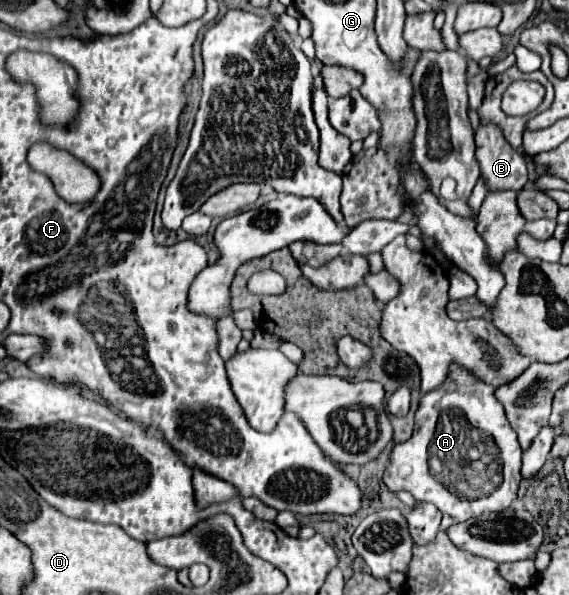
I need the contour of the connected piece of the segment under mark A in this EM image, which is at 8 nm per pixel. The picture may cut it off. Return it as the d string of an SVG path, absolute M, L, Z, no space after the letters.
M452 363L446 381L434 391L422 395L416 411L414 433L408 441L392 447L382 481L390 491L410 491L416 501L434 503L454 521L466 521L486 511L502 511L512 505L518 495L520 465L520 443L502 411L502 403L494 397L494 387L486 385L458 363Z

